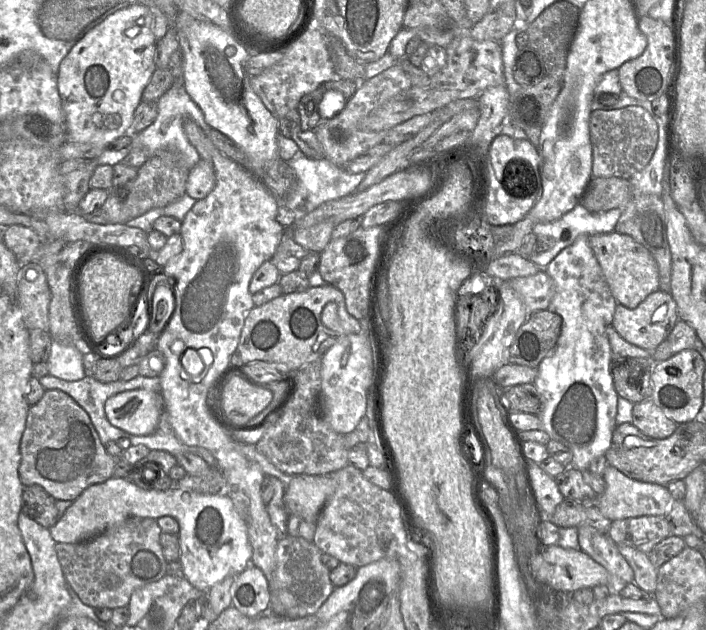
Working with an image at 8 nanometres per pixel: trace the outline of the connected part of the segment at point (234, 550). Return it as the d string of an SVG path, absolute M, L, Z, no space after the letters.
M110 478L87 487L68 507L55 525L49 528L52 538L59 543L88 541L130 517L159 519L171 516L179 523L180 559L185 578L197 589L207 592L213 585L229 576L237 576L251 565L252 547L247 523L236 510L232 499L225 494L202 494L174 486L165 491L143 489L126 478Z

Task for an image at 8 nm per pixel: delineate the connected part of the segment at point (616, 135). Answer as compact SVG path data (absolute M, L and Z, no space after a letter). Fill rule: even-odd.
M639 106L620 109L596 109L589 120L592 146L592 177L628 179L650 162L658 141L655 117Z

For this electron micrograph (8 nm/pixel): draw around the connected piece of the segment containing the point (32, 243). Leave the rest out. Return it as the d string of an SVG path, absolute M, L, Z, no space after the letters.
M14 224L6 228L4 243L15 254L21 266L36 261L36 252L41 246L41 238L32 228Z

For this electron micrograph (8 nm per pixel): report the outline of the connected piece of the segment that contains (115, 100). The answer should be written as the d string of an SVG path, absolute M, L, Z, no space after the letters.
M136 4L108 16L71 48L58 72L68 141L108 148L116 138L131 136L134 113L156 70L156 47L151 8Z

